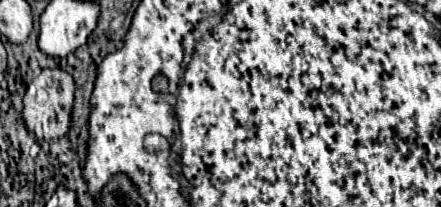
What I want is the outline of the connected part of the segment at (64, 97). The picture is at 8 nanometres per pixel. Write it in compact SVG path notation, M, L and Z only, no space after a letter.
M43 69L29 85L23 97L23 121L37 139L59 139L69 131L69 119L73 109L75 83L73 77L63 69Z

